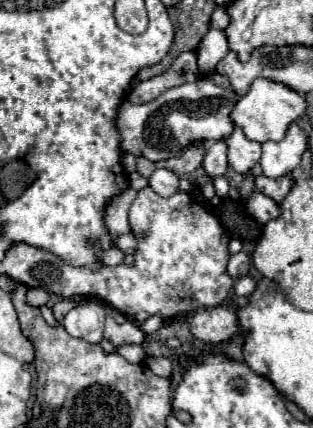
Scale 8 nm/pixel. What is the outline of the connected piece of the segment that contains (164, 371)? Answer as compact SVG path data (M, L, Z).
M149 357L146 360L146 366L157 376L168 378L171 375L172 362L166 357Z

